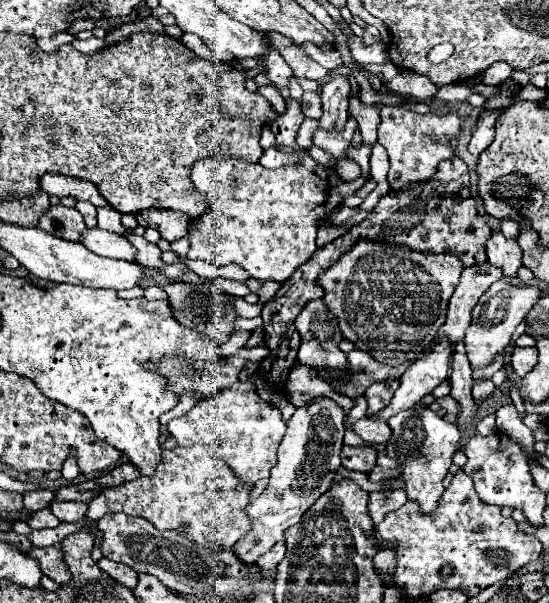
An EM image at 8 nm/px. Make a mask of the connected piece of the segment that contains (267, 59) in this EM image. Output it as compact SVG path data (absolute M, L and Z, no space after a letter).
M271 48L271 52L267 52L267 56L263 56L263 60L247 60L243 58L241 64L249 70L249 68L257 68L257 66L265 66L267 68L267 78L277 86L277 88L287 88L289 86L289 78L293 76L293 70L289 68L289 64L283 60L283 56L279 54L277 48Z

